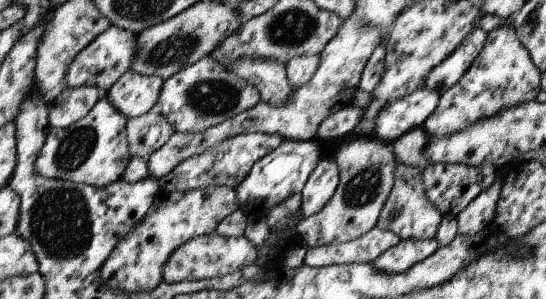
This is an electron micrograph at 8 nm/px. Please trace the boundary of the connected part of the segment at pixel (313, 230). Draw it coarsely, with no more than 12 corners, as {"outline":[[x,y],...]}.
{"outline":[[377,137],[329,153],[339,185],[296,231],[308,247],[377,226],[397,161]]}

